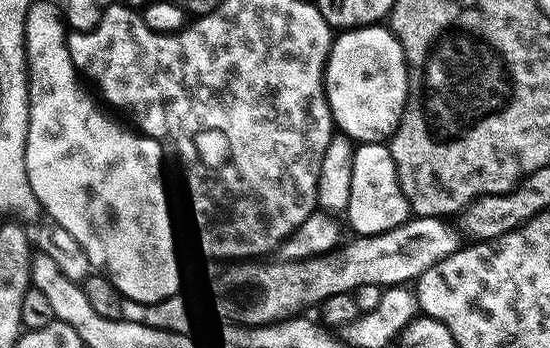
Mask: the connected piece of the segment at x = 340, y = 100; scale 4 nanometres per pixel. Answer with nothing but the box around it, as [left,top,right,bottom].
[327,25,411,143]

